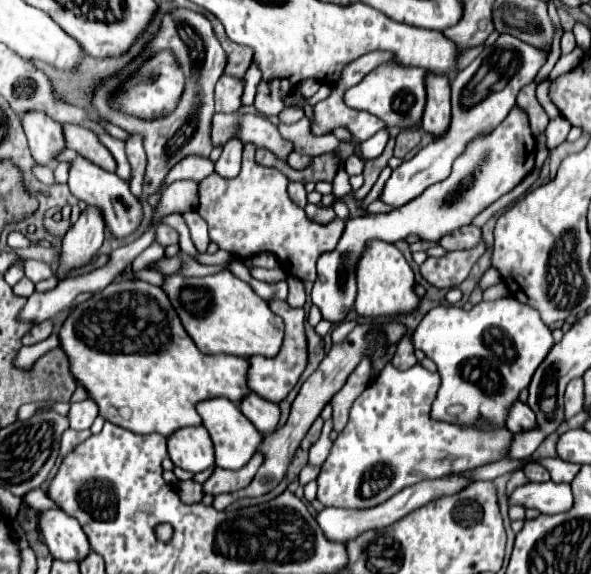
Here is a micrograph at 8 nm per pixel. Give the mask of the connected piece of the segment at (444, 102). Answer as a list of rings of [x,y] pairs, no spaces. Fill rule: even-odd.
[[[426,74],[426,106],[422,130],[440,136],[450,122],[450,78],[448,74]]]

